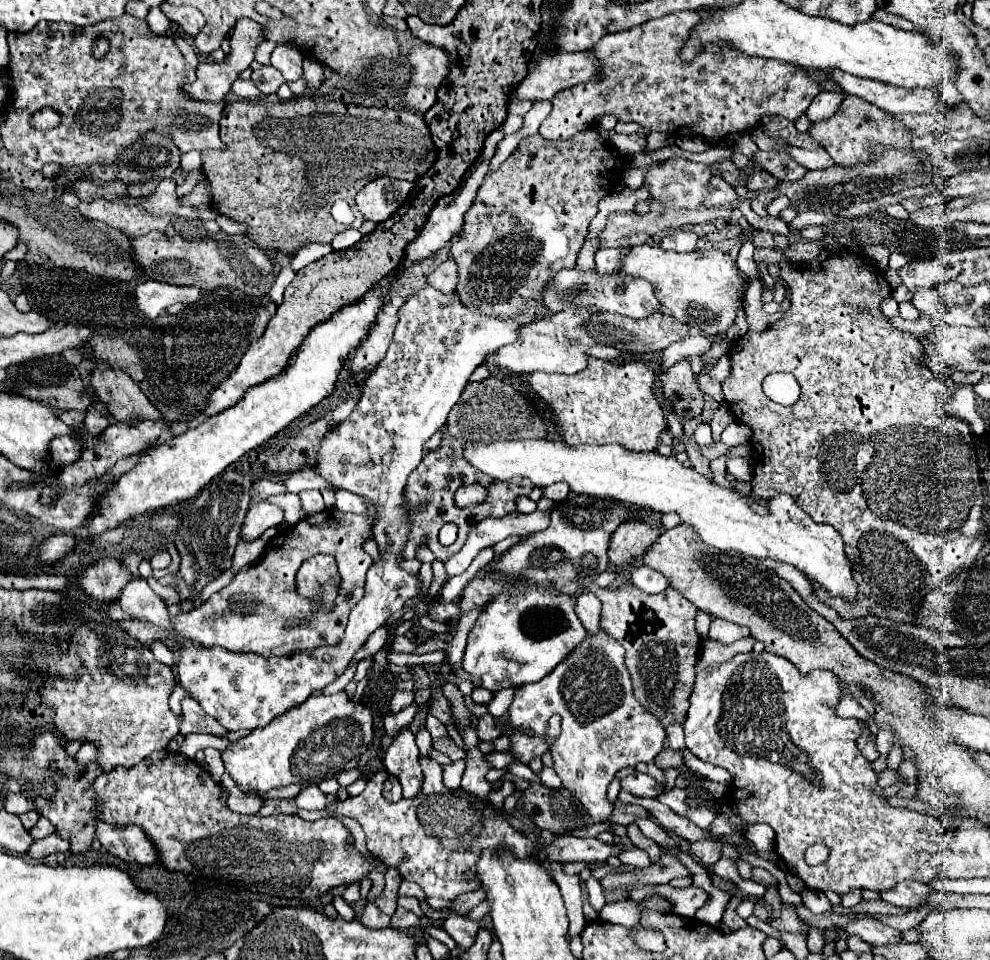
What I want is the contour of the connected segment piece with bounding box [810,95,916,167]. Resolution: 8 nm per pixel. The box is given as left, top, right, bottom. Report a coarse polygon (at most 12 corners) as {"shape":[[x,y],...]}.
{"shape":[[848,95],[810,135],[840,167],[916,155],[894,115]]}

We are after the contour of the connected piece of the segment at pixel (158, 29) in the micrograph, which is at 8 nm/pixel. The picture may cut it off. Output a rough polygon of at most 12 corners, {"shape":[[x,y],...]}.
{"shape":[[152,7],[148,23],[154,33],[166,35],[170,29],[168,17],[160,7]]}

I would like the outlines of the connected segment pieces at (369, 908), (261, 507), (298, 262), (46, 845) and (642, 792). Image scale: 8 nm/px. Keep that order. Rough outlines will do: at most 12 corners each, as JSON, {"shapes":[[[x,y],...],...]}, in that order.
{"shapes":[[[368,903],[360,923],[368,929],[390,927],[390,917]],[[274,503],[250,505],[242,541],[258,539],[266,529],[284,521]],[[308,243],[292,255],[294,271],[332,253],[332,245]],[[60,835],[36,841],[28,857],[38,859],[50,853],[68,853],[70,841]],[[634,771],[622,789],[638,797],[658,797],[664,787],[650,775]]]}

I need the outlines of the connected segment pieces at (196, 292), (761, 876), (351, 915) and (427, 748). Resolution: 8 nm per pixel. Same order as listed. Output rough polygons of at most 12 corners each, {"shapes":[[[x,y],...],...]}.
{"shapes":[[[160,281],[134,287],[138,311],[156,319],[178,301],[194,303],[198,287]],[[752,867],[752,881],[770,889],[776,879],[766,869]],[[334,897],[334,907],[344,921],[356,919],[354,909],[342,899]],[[426,729],[416,733],[420,757],[430,757],[432,737]]]}

